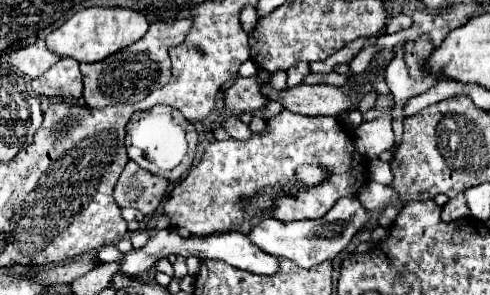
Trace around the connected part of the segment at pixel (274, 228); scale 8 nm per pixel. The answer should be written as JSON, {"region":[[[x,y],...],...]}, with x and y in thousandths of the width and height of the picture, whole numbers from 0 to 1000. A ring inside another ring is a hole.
{"region":[[[727,668],[690,675],[690,688],[661,729],[661,742],[629,742],[629,749],[592,749],[576,756],[563,742],[539,742],[522,763],[506,803],[510,817],[551,864],[576,864],[600,885],[608,905],[641,905],[661,878],[682,878],[714,817],[718,803],[751,756],[755,722]]]}

